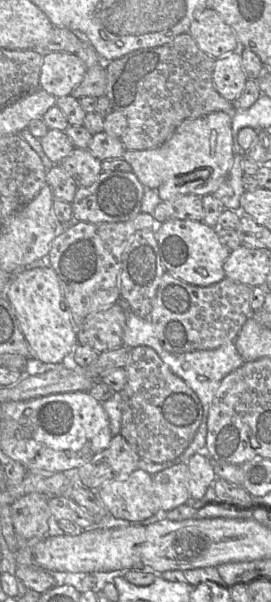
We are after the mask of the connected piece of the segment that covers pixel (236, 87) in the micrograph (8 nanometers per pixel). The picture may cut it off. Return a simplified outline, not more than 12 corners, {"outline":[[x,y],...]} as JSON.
{"outline":[[240,48],[215,60],[214,87],[233,102],[247,79]]}

